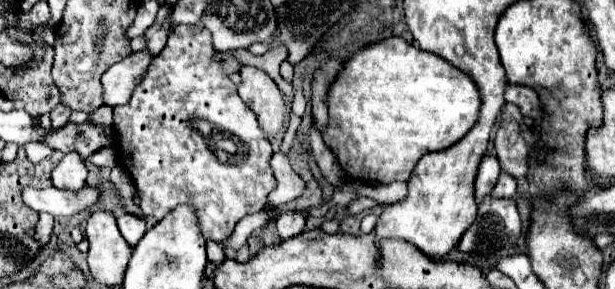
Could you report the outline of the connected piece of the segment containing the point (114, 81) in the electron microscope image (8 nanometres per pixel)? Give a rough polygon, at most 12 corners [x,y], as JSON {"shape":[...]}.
{"shape":[[137,51],[103,75],[105,105],[125,105],[151,63]]}

